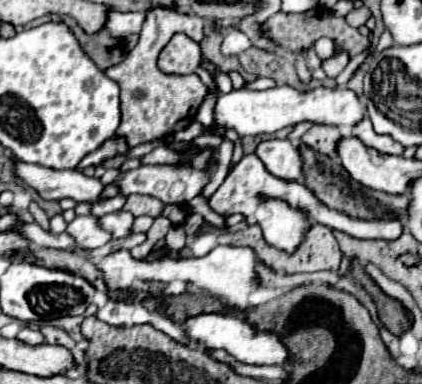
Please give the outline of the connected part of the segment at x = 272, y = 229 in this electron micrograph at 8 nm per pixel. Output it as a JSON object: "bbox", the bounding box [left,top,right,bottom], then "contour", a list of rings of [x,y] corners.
{"bbox":[259,199,315,255],"contour":[[[261,199],[261,205],[263,219],[259,221],[259,227],[265,243],[293,255],[293,251],[307,239],[315,221],[309,219],[307,211],[293,209],[285,199]]]}

